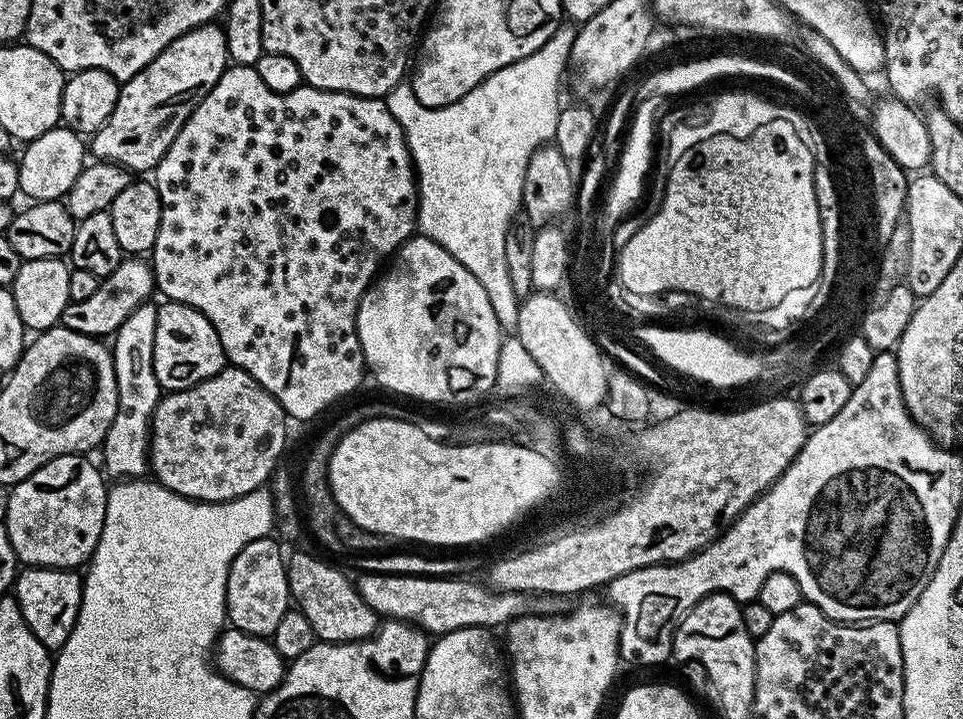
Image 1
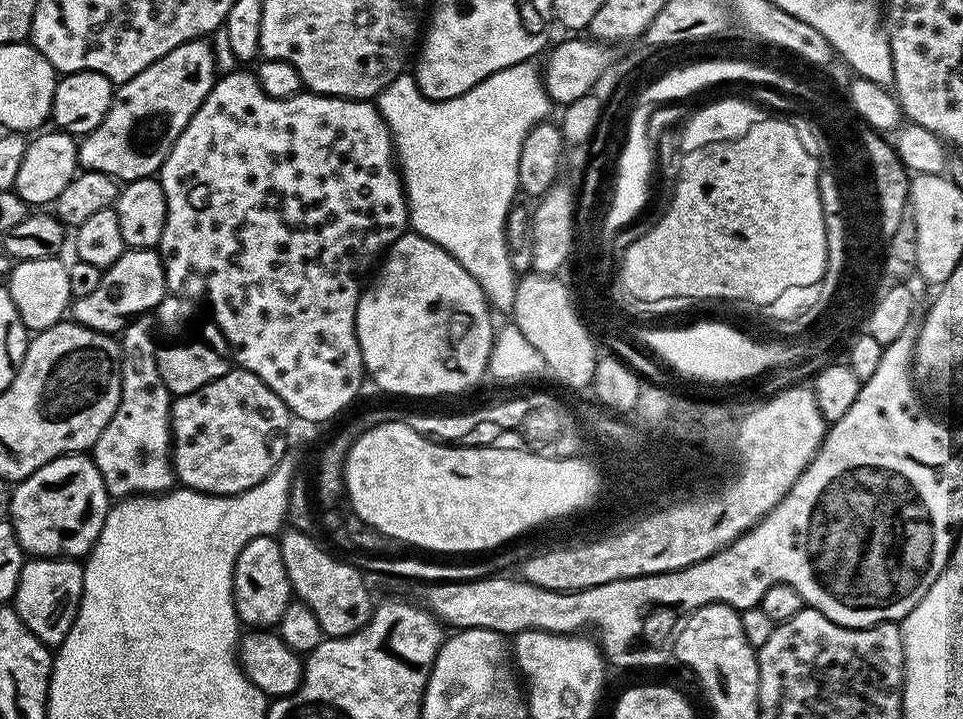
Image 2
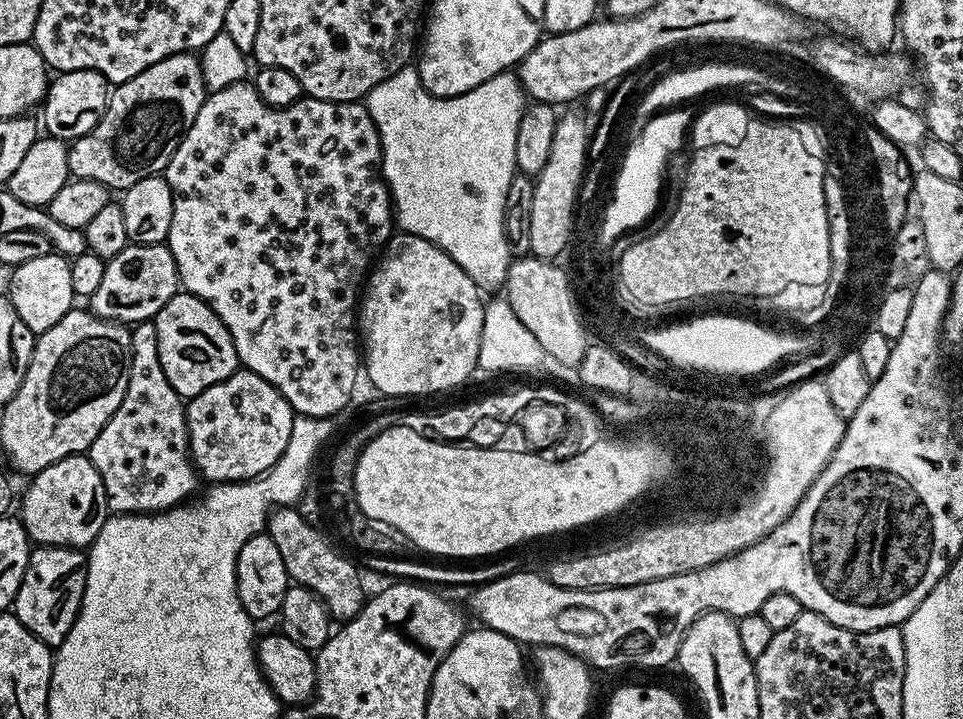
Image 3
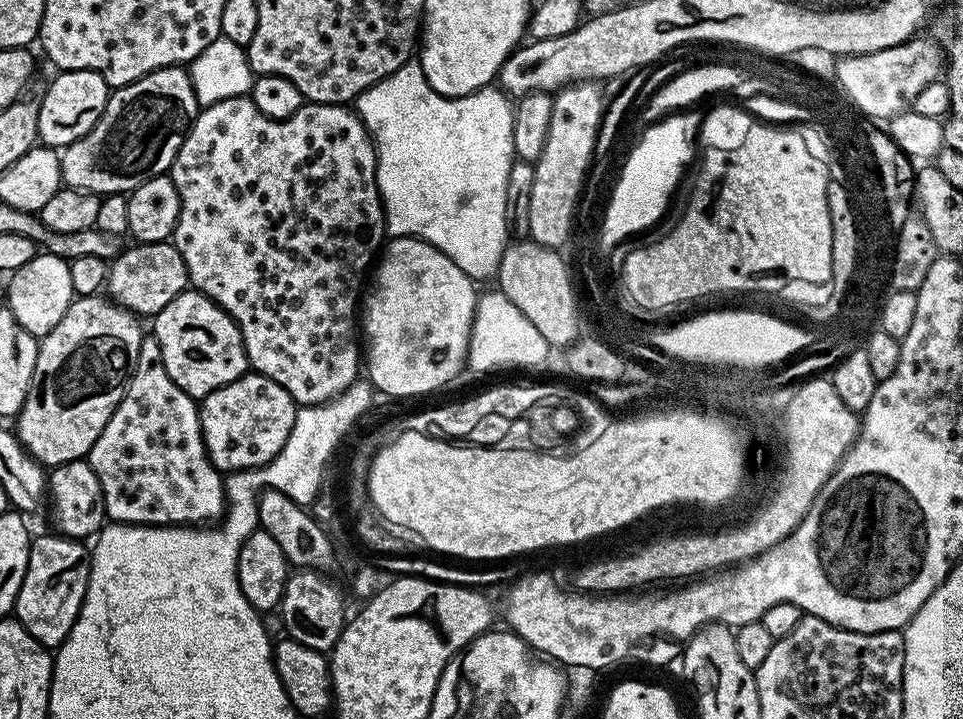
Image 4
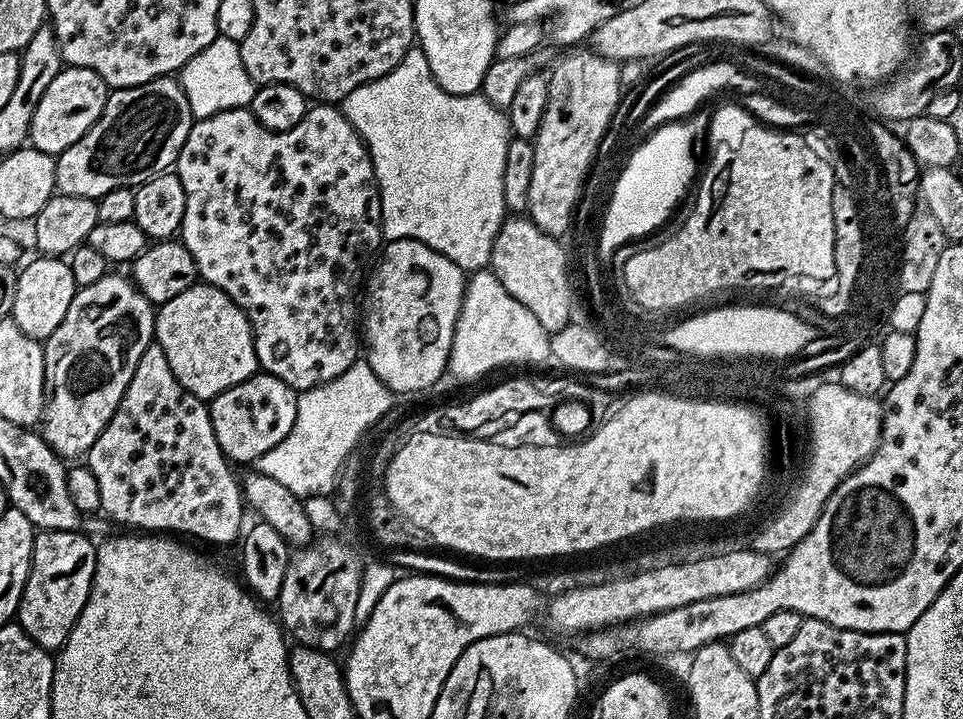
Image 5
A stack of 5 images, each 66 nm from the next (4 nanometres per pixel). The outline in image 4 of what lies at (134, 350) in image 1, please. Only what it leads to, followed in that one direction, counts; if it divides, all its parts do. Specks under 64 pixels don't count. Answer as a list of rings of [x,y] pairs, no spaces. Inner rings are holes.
[[[148,334],[145,335],[144,341],[142,342],[142,346],[138,350],[138,362],[132,368],[132,377],[128,380],[128,385],[126,386],[126,390],[124,391],[124,397],[122,398],[122,402],[118,402],[118,406],[114,410],[114,414],[110,418],[110,422],[106,422],[106,426],[102,430],[102,434],[98,438],[98,442],[94,442],[94,446],[88,451],[86,461],[89,466],[92,467],[94,474],[98,476],[98,482],[101,483],[101,489],[104,492],[104,510],[109,521],[118,523],[118,524],[154,524],[157,526],[204,526],[209,522],[216,522],[221,519],[225,515],[226,512],[226,493],[224,490],[224,482],[225,477],[222,475],[219,468],[215,468],[214,465],[210,462],[210,458],[208,457],[208,451],[206,450],[206,446],[204,445],[204,439],[202,438],[202,426],[200,425],[200,410],[197,404],[197,401],[193,399],[193,397],[185,396],[184,391],[182,390],[182,386],[178,386],[174,382],[174,378],[170,378],[170,374],[166,374],[166,366],[162,362],[162,350],[158,346],[158,342],[156,341],[155,335]]]

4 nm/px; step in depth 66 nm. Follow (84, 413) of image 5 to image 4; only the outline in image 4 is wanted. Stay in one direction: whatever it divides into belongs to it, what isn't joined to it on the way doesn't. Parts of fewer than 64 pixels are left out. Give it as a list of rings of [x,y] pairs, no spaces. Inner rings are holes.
[[[107,295],[76,296],[62,322],[39,341],[32,385],[26,394],[26,402],[14,417],[14,431],[28,453],[40,464],[57,466],[71,460],[83,460],[94,442],[98,442],[118,402],[122,402],[132,368],[138,362],[138,350],[146,335],[139,323],[141,321],[135,312],[121,308]]]

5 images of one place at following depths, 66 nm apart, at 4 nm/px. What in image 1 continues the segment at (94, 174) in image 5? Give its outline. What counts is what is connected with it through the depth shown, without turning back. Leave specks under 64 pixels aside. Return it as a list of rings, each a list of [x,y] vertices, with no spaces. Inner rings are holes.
[[[219,23],[203,24],[182,34],[182,38],[174,38],[174,42],[170,42],[170,46],[166,46],[166,50],[162,50],[162,54],[158,54],[154,62],[150,62],[141,72],[134,74],[134,78],[121,83],[118,102],[114,102],[110,118],[106,118],[106,122],[97,132],[91,133],[91,155],[93,152],[96,160],[121,164],[133,174],[151,173],[166,154],[166,150],[170,150],[174,138],[180,133],[190,114],[200,105],[202,98],[206,98],[208,91],[216,85],[229,64],[226,34]]]

